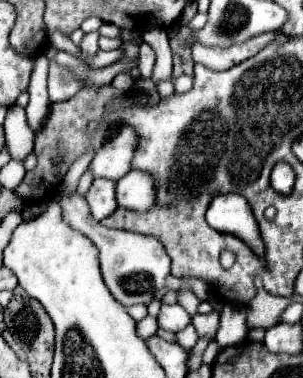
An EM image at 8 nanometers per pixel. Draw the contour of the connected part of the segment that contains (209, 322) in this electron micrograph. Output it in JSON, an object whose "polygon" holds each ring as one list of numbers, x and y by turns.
{"polygon":[[216,311,216,313,212,313,212,317,196,313,196,315,192,317,192,325,196,327,196,331,198,331,198,335,200,335,200,337,204,337,204,335,214,337,216,327,218,327,218,319,220,319,220,313,218,313,218,311]]}

